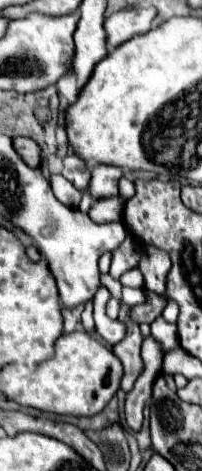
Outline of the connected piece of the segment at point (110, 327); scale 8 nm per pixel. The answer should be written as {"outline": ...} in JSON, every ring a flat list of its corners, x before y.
{"outline":[[101,287,95,293,95,331,97,335,107,341,109,345,117,345,119,341,123,341,125,337,125,325,121,325,119,321,113,321,105,315,105,303,109,301,109,291,105,287]]}

